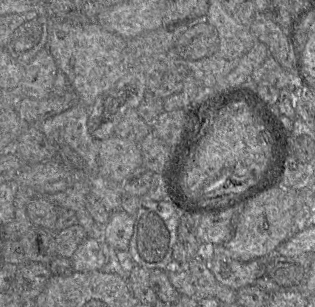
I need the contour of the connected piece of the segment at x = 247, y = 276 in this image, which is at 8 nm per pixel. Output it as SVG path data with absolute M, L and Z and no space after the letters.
M224 245L204 246L203 258L218 283L233 290L253 285L260 270L260 260L236 260Z

